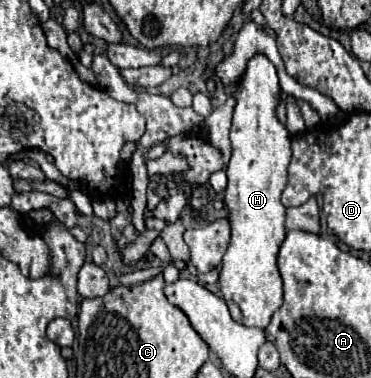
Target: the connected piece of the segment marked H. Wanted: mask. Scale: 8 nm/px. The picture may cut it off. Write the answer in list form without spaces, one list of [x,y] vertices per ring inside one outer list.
[[[261,53],[247,61],[245,73],[237,83],[235,109],[231,123],[231,159],[227,163],[227,189],[225,205],[229,209],[231,223],[231,243],[223,257],[223,267],[219,275],[219,287],[225,301],[235,301],[243,313],[243,325],[265,329],[271,315],[283,303],[283,283],[277,269],[277,253],[285,239],[285,207],[281,203],[281,193],[287,185],[287,167],[291,161],[291,133],[279,123],[275,111],[279,105],[279,77],[275,65]]]

